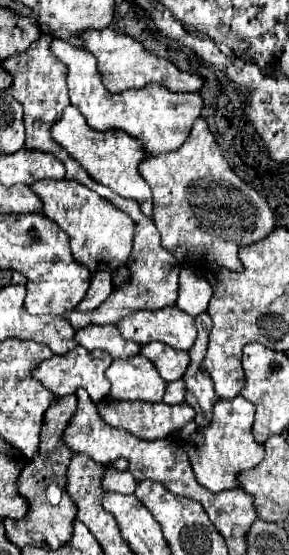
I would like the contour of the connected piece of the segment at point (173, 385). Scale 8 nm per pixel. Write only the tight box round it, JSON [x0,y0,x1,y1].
[164,380,186,404]

